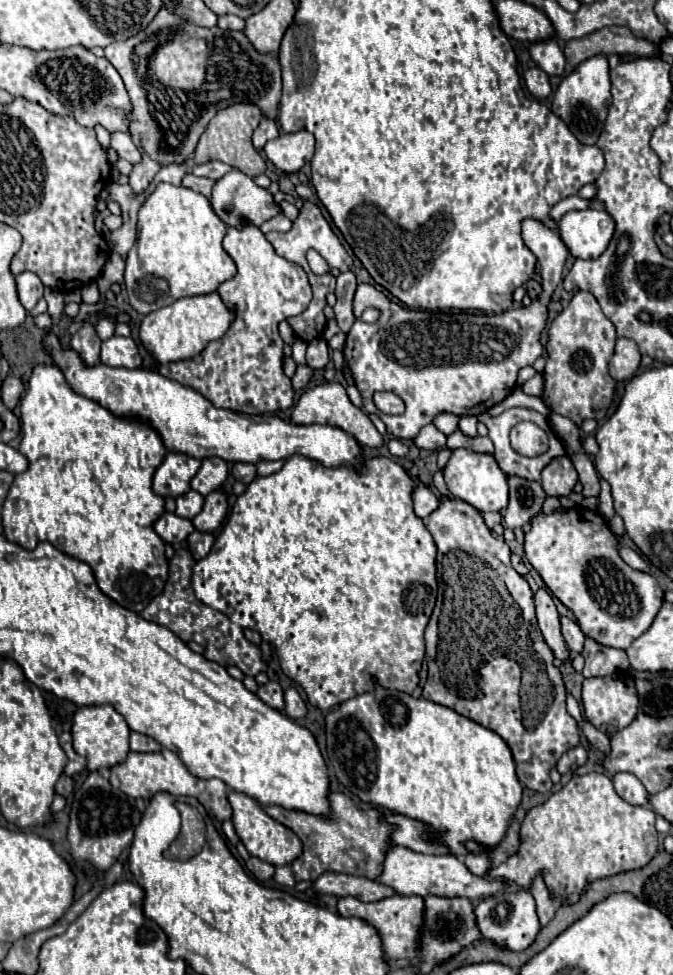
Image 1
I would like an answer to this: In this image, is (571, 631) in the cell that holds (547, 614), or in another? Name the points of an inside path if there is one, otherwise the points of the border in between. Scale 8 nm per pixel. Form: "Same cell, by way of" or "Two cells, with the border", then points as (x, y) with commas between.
Two cells, with the border (561, 617), (561, 633), (564, 637), (565, 643), (567, 644), (567, 649), (569, 650)

